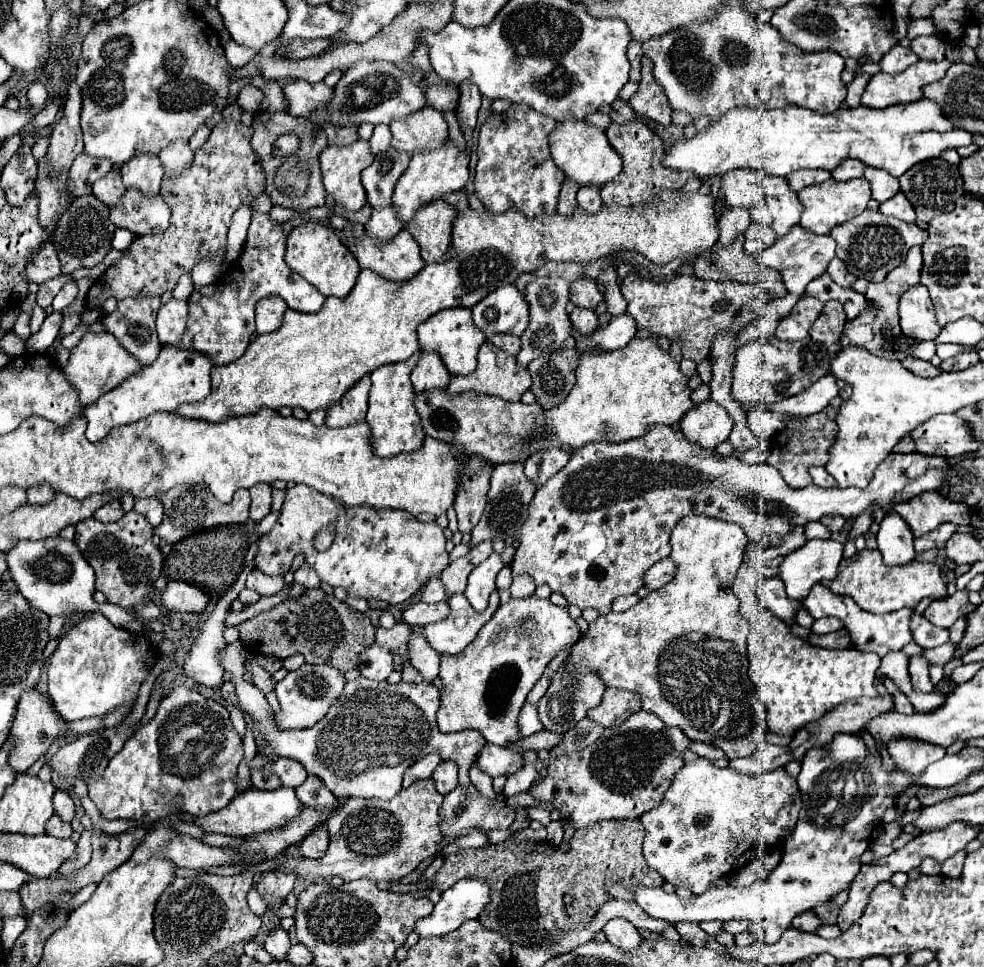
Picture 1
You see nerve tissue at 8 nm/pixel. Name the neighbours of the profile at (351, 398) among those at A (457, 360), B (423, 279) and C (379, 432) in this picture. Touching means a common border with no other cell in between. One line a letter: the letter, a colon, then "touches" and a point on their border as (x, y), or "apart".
A: apart
B: touches (347, 390)
C: touches (368, 397)

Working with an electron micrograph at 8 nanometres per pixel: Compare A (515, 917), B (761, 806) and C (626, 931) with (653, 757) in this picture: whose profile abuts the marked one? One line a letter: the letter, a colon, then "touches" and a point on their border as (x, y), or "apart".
A: touches (608, 819)
B: touches (664, 793)
C: apart

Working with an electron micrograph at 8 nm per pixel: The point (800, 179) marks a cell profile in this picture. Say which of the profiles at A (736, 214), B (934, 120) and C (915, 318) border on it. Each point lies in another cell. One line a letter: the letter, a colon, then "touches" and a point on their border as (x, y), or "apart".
A: apart
B: touches (807, 168)
C: apart

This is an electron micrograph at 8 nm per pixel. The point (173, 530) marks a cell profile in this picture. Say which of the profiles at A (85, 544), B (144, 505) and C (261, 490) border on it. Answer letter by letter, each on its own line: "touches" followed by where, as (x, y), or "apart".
A: touches (154, 534)
B: touches (163, 511)
C: touches (249, 504)

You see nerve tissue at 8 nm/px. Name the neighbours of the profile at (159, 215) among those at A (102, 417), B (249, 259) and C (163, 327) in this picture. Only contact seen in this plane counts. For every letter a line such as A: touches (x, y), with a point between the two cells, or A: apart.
A: apart
B: apart
C: apart

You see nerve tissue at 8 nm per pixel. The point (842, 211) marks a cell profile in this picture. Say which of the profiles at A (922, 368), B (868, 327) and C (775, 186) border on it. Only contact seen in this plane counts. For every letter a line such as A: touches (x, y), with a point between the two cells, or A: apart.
A: apart
B: apart
C: touches (802, 207)

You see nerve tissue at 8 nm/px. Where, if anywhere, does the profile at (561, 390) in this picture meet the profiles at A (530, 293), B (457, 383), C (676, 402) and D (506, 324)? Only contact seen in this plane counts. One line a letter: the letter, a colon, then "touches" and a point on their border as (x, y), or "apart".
A: touches (543, 355)
B: touches (530, 377)
C: touches (571, 388)
D: apart

